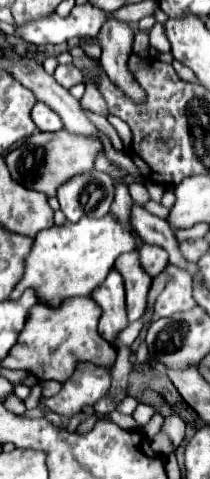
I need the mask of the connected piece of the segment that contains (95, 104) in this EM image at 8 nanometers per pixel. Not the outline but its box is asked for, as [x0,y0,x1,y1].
[80,84,108,116]

